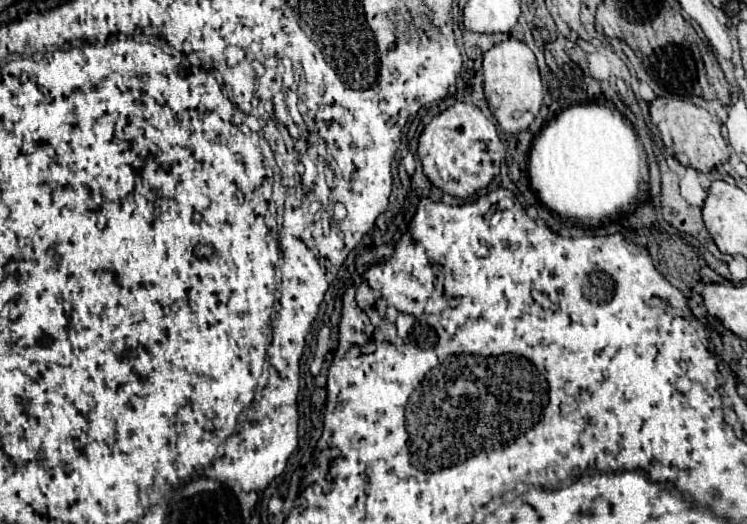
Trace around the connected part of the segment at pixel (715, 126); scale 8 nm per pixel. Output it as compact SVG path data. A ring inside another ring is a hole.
M654 98L650 102L650 120L658 126L664 146L684 164L700 172L710 172L716 164L728 160L728 146L720 134L720 122L706 108L698 108L688 100Z

